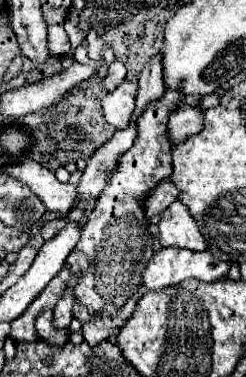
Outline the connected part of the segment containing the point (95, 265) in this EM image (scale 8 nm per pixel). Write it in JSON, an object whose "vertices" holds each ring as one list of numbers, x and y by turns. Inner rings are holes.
{"vertices":[[165,89,157,103,149,103,141,119,137,119,137,139,133,147,121,157,117,171,113,173,109,185,97,201,97,207,89,215,81,239,67,257,71,267,71,279,67,287,73,287,75,297,89,313,99,311,103,305,123,307,131,297,133,289,141,285,141,273,145,263,153,257,153,237,147,229,147,219,141,201,145,195,161,183,173,171,171,161,171,141,167,133,169,115,183,103,183,93,179,89],[83,271,83,277,77,273]]}

